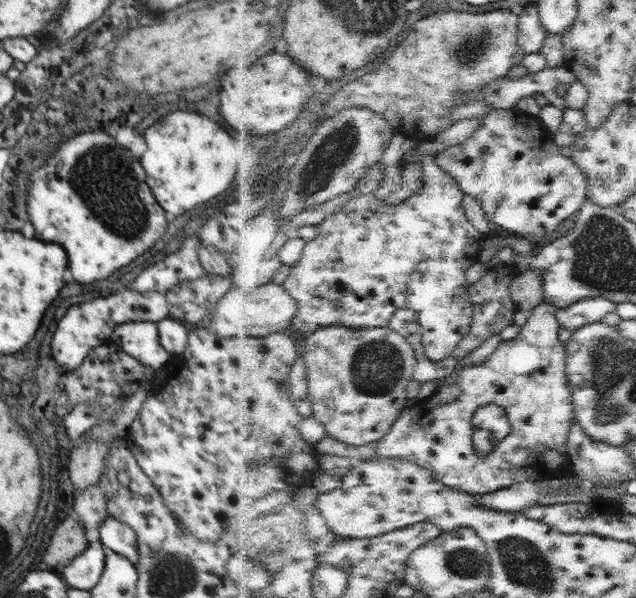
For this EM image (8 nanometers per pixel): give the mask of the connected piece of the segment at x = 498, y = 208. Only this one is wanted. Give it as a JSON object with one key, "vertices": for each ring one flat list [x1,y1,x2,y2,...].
{"vertices":[[495,109,481,118,481,127,469,141,443,151,438,161,462,186,469,197,481,200,489,220,507,235,519,237,553,234,561,222,584,209,590,194,590,178,573,157,563,155,562,146,542,118,518,109]]}

